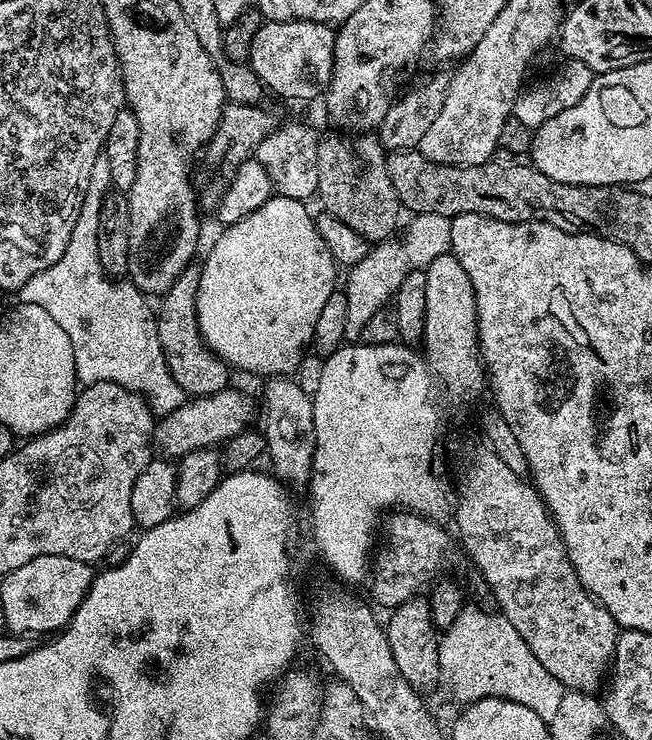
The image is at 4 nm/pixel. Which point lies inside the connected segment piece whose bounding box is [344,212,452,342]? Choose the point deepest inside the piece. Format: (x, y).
(372, 282)

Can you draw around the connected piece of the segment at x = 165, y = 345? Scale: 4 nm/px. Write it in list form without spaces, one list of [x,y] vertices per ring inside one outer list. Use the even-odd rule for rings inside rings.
[[[195,267],[185,268],[167,292],[163,293],[164,300],[158,304],[156,312],[156,325],[158,338],[162,342],[162,354],[166,358],[166,366],[170,366],[170,374],[174,374],[174,382],[182,386],[182,390],[189,397],[213,396],[229,387],[229,365],[210,350],[208,343],[200,337],[198,314],[196,313],[196,299],[200,274]]]

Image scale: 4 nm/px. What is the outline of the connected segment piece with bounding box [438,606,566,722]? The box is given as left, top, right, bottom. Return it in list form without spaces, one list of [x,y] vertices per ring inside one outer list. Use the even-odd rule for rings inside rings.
[[[464,606],[453,625],[442,632],[438,650],[439,691],[457,700],[460,706],[487,696],[518,702],[518,706],[534,710],[545,722],[552,721],[566,691],[564,684],[534,658],[530,646],[522,642],[522,634],[510,626],[505,616],[492,612]]]

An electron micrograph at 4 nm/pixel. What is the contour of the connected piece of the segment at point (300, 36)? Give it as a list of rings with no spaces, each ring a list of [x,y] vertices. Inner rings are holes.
[[[295,18],[261,23],[247,63],[267,91],[269,88],[288,100],[312,100],[327,89],[332,77],[336,33],[333,25]]]

